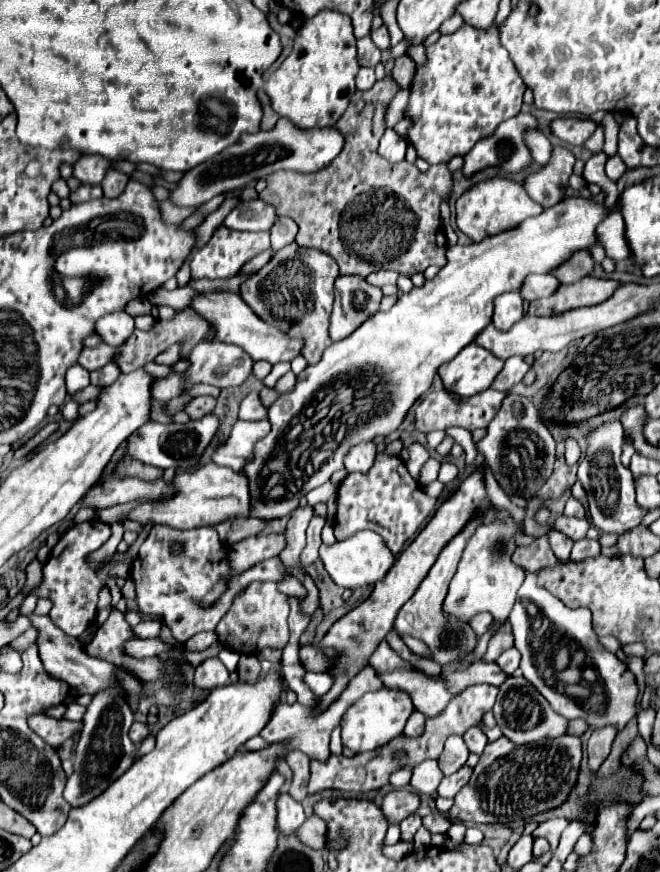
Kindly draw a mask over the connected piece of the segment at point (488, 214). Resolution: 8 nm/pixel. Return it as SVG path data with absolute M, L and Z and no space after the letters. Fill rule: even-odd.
M494 177L490 181L478 183L470 191L466 191L458 201L456 201L456 225L458 229L470 237L474 243L482 241L484 237L496 235L498 231L508 231L518 227L524 219L536 217L544 211L542 205L530 199L526 189L506 177Z

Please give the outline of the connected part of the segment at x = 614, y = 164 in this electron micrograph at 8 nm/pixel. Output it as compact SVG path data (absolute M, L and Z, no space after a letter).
M618 155L608 159L608 177L610 177L610 179L618 181L618 179L624 175L624 171L626 171L626 167L624 167L624 161L622 161Z

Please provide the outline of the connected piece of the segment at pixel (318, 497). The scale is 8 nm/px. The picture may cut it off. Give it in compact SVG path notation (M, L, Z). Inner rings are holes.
M328 481L328 483L324 483L322 487L312 489L312 491L306 495L306 499L308 499L308 505L314 507L316 503L328 503L334 495L336 495L336 485L332 485L332 483Z

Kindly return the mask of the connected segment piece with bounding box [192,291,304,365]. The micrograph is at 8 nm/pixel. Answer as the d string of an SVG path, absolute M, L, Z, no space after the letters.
M204 293L200 295L200 299L196 299L196 303L192 303L192 307L196 311L200 311L200 315L204 319L212 319L212 323L216 323L216 339L224 341L224 343L232 343L232 345L240 345L250 357L252 361L268 361L268 363L280 363L280 361L292 361L294 357L298 357L304 349L304 341L298 337L290 337L286 333L282 333L280 329L264 323L242 299L238 293Z

